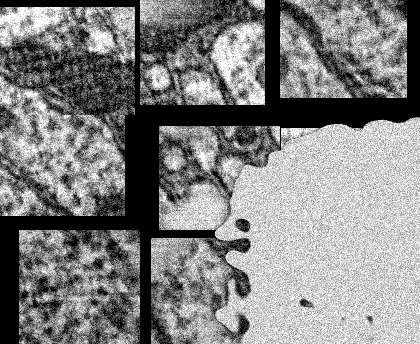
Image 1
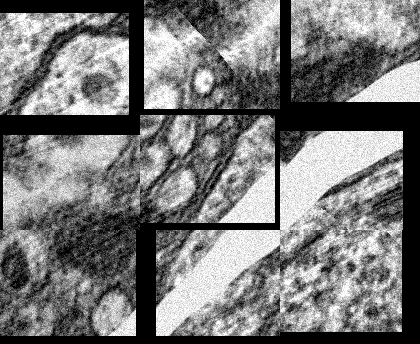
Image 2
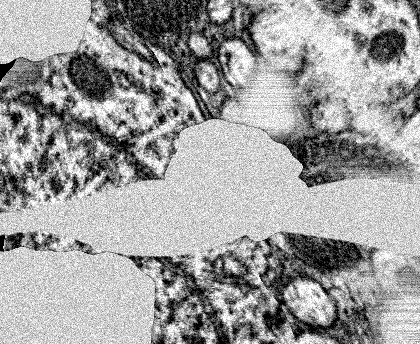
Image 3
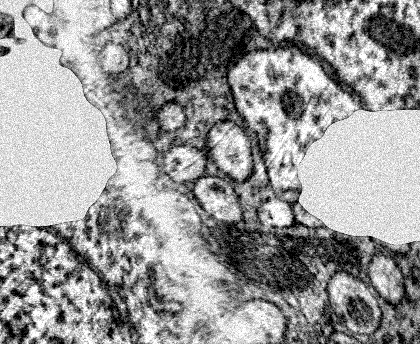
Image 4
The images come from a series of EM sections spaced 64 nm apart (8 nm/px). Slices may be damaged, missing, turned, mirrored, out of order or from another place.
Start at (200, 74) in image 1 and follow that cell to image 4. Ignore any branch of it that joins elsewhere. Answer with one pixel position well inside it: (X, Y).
(230, 146)

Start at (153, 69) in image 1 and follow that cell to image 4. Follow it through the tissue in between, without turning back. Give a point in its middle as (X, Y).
(172, 117)

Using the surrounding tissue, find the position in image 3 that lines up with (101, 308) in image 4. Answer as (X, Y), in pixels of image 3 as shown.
(170, 288)

